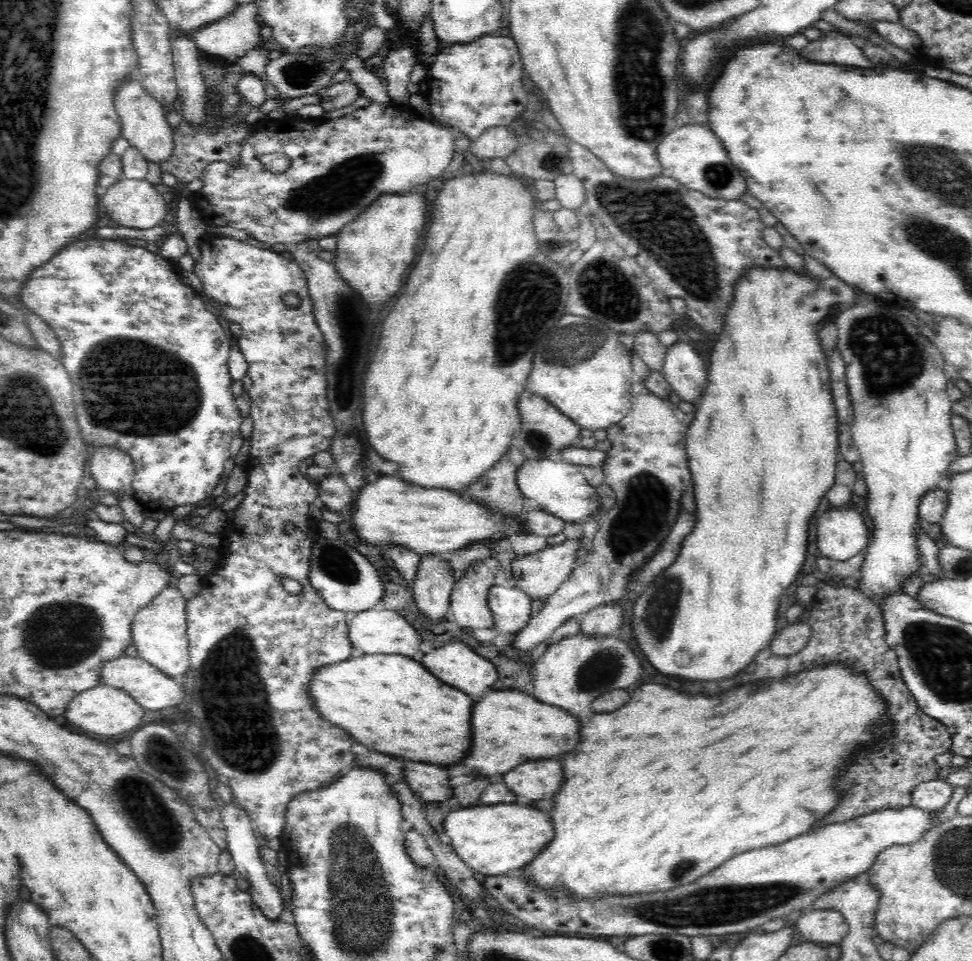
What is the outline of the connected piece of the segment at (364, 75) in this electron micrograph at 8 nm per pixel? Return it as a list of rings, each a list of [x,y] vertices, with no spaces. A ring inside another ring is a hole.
[[[352,51],[341,64],[342,70],[350,72],[349,81],[358,85],[361,88],[361,94],[371,98],[372,102],[381,105],[390,105],[390,107],[398,107],[394,100],[389,97],[387,87],[382,85],[382,82],[370,71],[364,67],[364,62],[360,59],[360,55],[356,51]]]

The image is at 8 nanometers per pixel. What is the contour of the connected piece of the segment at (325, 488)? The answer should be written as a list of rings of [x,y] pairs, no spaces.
[[[334,474],[322,478],[318,483],[319,493],[316,503],[325,512],[338,512],[342,508],[349,508],[352,504],[352,491],[348,487],[342,474]]]

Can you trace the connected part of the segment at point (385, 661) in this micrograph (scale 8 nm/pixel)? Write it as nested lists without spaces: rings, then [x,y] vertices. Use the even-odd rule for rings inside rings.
[[[363,654],[358,657],[350,656],[342,662],[327,664],[324,667],[317,668],[313,672],[312,680],[310,680],[310,697],[314,698],[314,707],[318,709],[318,713],[322,714],[322,719],[327,720],[334,726],[344,728],[346,732],[350,732],[358,742],[362,742],[364,746],[378,750],[382,754],[394,754],[394,756],[402,756],[408,760],[416,760],[416,762],[432,762],[432,764],[456,764],[464,758],[466,750],[470,748],[470,718],[472,718],[472,698],[460,690],[454,690],[448,684],[442,684],[438,678],[434,678],[428,669],[421,663],[418,657],[407,657],[404,655],[385,655],[385,654]]]

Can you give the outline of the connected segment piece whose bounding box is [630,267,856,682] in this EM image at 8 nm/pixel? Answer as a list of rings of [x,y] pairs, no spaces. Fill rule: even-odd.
[[[751,269],[744,273],[738,286],[734,288],[734,300],[726,312],[722,333],[712,335],[714,346],[710,350],[710,364],[708,365],[708,388],[703,394],[702,403],[695,408],[693,421],[688,427],[685,436],[685,449],[688,457],[688,466],[692,474],[692,486],[695,496],[697,524],[688,536],[682,540],[679,555],[674,562],[667,566],[658,575],[646,590],[634,601],[632,608],[632,634],[634,640],[644,654],[646,660],[664,676],[676,676],[684,680],[724,680],[732,678],[742,672],[746,666],[754,662],[754,658],[769,648],[774,640],[776,624],[778,622],[778,607],[784,590],[796,580],[798,572],[804,566],[806,546],[808,546],[808,524],[820,506],[820,500],[835,484],[837,464],[839,461],[839,424],[831,383],[829,382],[829,369],[826,363],[825,352],[818,339],[818,330],[830,314],[834,304],[850,304],[856,300],[856,292],[836,276],[824,280],[822,284],[813,277],[807,277],[806,272],[796,273],[788,269]],[[688,652],[696,662],[674,662],[678,654]]]

